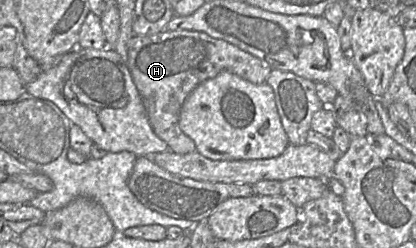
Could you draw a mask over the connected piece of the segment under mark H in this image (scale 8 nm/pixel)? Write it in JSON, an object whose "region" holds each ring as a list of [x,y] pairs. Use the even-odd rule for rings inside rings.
{"region":[[[193,30],[134,35],[128,43],[126,63],[153,131],[166,142],[168,150],[177,154],[196,150],[193,140],[179,127],[179,115],[185,99],[200,83],[227,71],[253,84],[263,84],[272,70],[266,61],[237,46]]]}

